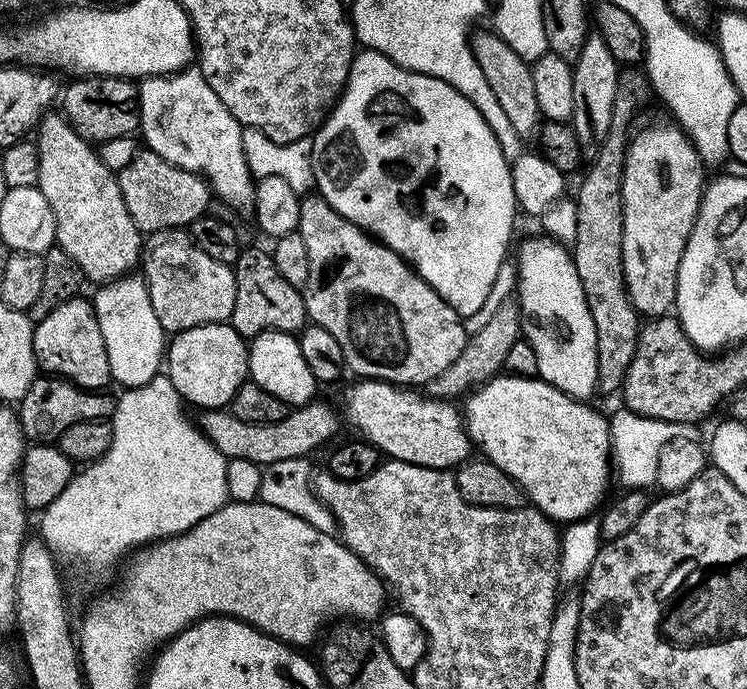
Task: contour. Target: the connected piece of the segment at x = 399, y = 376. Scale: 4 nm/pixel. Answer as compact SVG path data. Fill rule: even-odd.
M308 194L301 199L298 230L306 242L306 254L310 254L310 278L306 282L304 289L302 289L304 305L308 311L308 320L313 324L322 326L322 330L330 330L330 334L334 334L334 338L338 338L338 346L342 346L344 363L349 373L357 372L355 374L357 377L369 380L386 380L388 383L397 386L426 386L435 376L442 374L462 354L462 350L469 339L469 334L464 329L462 317L398 253L387 248L385 244L381 244L379 240L369 236L363 228L359 228L354 222L342 218L342 214L338 214L338 210L334 210L334 206L326 203L319 194Z

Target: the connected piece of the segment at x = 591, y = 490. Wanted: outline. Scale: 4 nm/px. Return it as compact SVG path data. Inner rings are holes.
M499 374L493 376L488 383L484 383L477 387L475 391L467 397L468 412L466 408L466 427L469 436L478 445L483 455L490 462L494 462L494 466L498 466L498 470L502 470L506 474L510 474L510 478L514 478L514 482L518 482L518 486L524 491L525 497L530 501L531 507L537 508L539 512L543 512L549 520L553 522L571 522L577 520L584 520L591 517L605 503L604 495L608 492L608 468L610 472L610 461L613 459L614 453L612 450L612 429L610 427L610 420L607 415L603 416L600 412L595 412L591 408L591 403L581 402L572 399L562 390L558 390L552 384L539 378L531 376L510 376L507 374Z

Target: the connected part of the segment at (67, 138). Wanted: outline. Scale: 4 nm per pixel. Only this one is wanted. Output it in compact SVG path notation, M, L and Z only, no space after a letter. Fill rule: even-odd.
M48 114L39 121L34 132L37 150L37 180L40 192L50 202L50 210L56 219L56 244L69 261L81 268L85 281L93 280L99 286L110 280L119 280L137 267L142 256L142 233L126 210L117 173L112 172L102 162L99 151L89 141L84 140L63 115Z

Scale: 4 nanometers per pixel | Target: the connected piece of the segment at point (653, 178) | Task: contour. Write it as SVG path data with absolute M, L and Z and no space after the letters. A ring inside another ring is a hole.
M669 122L661 128L644 128L633 135L624 155L624 177L620 187L622 222L622 270L628 297L637 313L644 318L655 318L671 313L676 302L676 275L686 250L688 236L700 209L706 187L706 165L696 152L683 128Z

